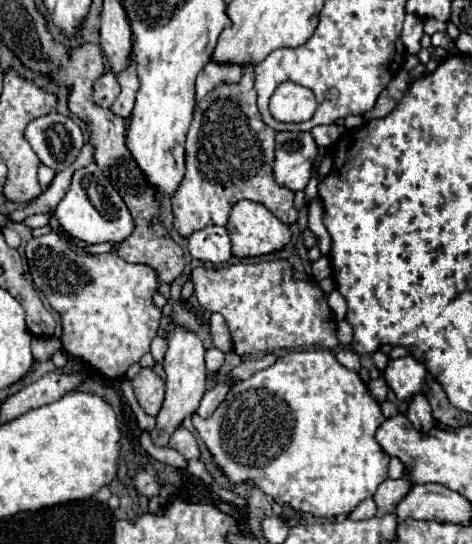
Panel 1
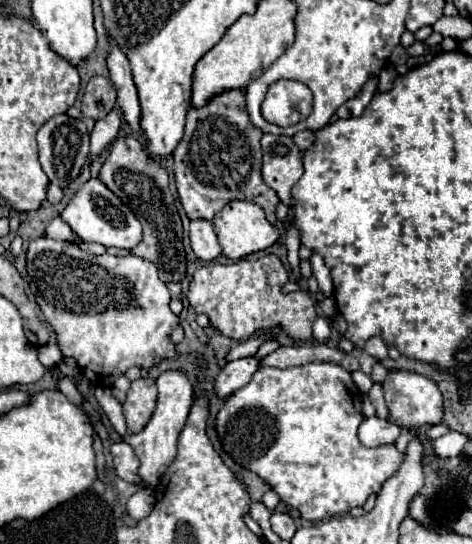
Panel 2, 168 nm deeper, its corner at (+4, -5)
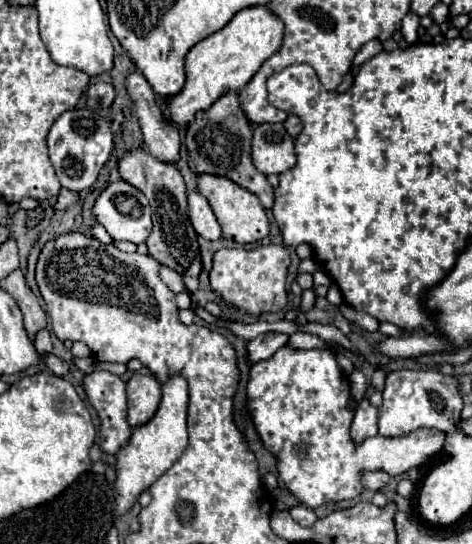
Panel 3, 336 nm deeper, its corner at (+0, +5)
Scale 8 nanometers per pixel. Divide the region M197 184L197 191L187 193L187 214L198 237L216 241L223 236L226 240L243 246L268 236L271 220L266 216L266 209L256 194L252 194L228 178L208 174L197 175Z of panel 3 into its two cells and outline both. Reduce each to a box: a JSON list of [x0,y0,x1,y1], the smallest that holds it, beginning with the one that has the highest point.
[[197,174,271,246],[187,191,223,241]]

